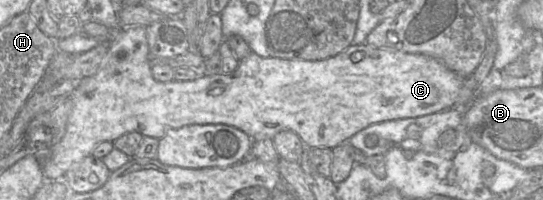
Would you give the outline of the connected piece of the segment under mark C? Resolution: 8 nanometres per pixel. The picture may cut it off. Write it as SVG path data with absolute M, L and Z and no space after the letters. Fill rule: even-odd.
M145 26L118 29L97 73L80 80L70 96L72 108L65 134L42 165L45 180L63 180L73 165L91 155L102 142L114 142L131 132L161 139L168 130L191 124L229 125L245 132L252 140L272 140L278 132L290 130L301 138L307 148L333 149L372 124L420 117L454 107L466 80L435 58L373 47L367 42L351 44L333 57L316 61L261 57L252 51L230 74L200 75L191 81L156 81L152 76L151 57ZM356 51L366 54L358 63L351 60L351 55Z

